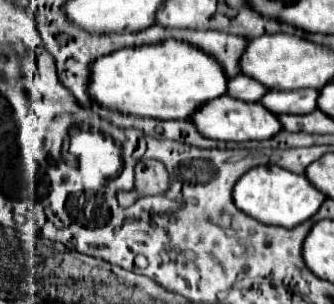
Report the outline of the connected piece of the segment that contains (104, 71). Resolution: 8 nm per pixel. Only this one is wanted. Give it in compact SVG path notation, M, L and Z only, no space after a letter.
M166 40L150 46L120 48L90 64L86 88L92 102L102 108L156 120L186 120L202 102L226 92L226 76L212 56L196 46Z

